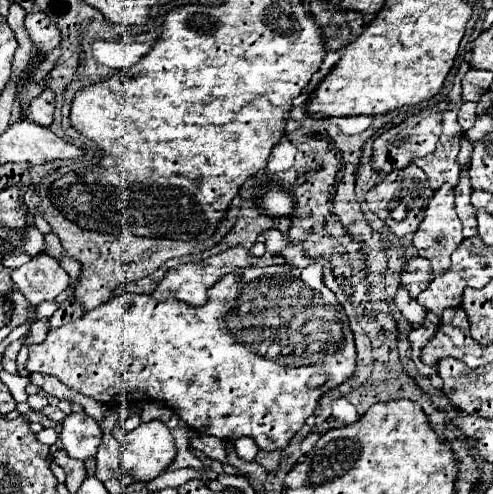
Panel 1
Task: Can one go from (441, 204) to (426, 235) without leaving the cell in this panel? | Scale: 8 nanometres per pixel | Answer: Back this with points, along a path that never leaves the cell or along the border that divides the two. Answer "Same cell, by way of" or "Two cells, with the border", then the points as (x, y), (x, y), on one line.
Same cell, by way of (434, 220)

